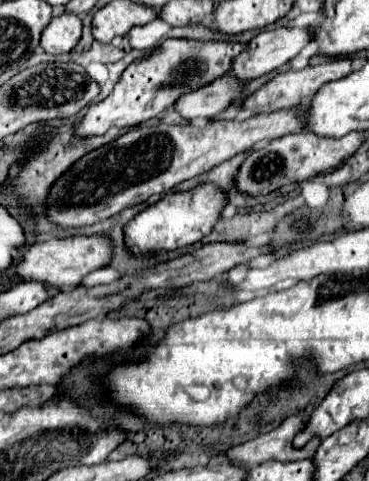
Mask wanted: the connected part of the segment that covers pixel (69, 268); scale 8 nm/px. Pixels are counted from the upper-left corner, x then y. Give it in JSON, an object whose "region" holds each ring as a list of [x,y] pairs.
{"region":[[[69,237],[69,239],[47,239],[31,245],[17,263],[17,275],[23,281],[37,281],[51,287],[75,287],[79,281],[95,271],[105,267],[111,261],[111,245],[107,237]]]}

